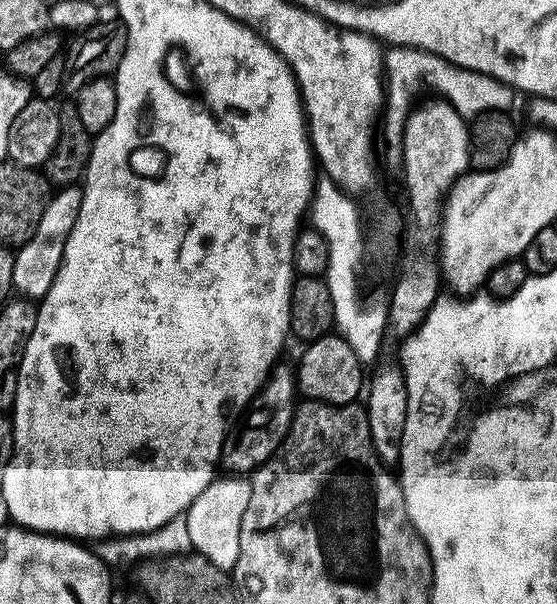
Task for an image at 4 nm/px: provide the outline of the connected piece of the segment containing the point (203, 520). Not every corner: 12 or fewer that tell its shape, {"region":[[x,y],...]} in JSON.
{"region":[[218,476],[186,509],[191,547],[234,569],[249,477]]}

